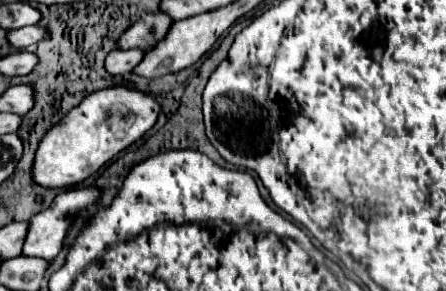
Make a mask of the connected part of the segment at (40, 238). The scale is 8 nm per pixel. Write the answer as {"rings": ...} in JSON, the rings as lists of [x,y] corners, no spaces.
{"rings":[[[79,188],[79,190],[63,190],[63,192],[59,192],[55,196],[53,204],[45,212],[39,212],[37,216],[33,216],[33,220],[29,220],[29,228],[27,228],[27,236],[25,236],[25,244],[23,244],[21,256],[53,260],[61,252],[65,232],[69,230],[69,224],[71,224],[69,214],[77,212],[79,208],[83,208],[87,204],[95,204],[97,198],[99,198],[99,190],[97,188]]]}

